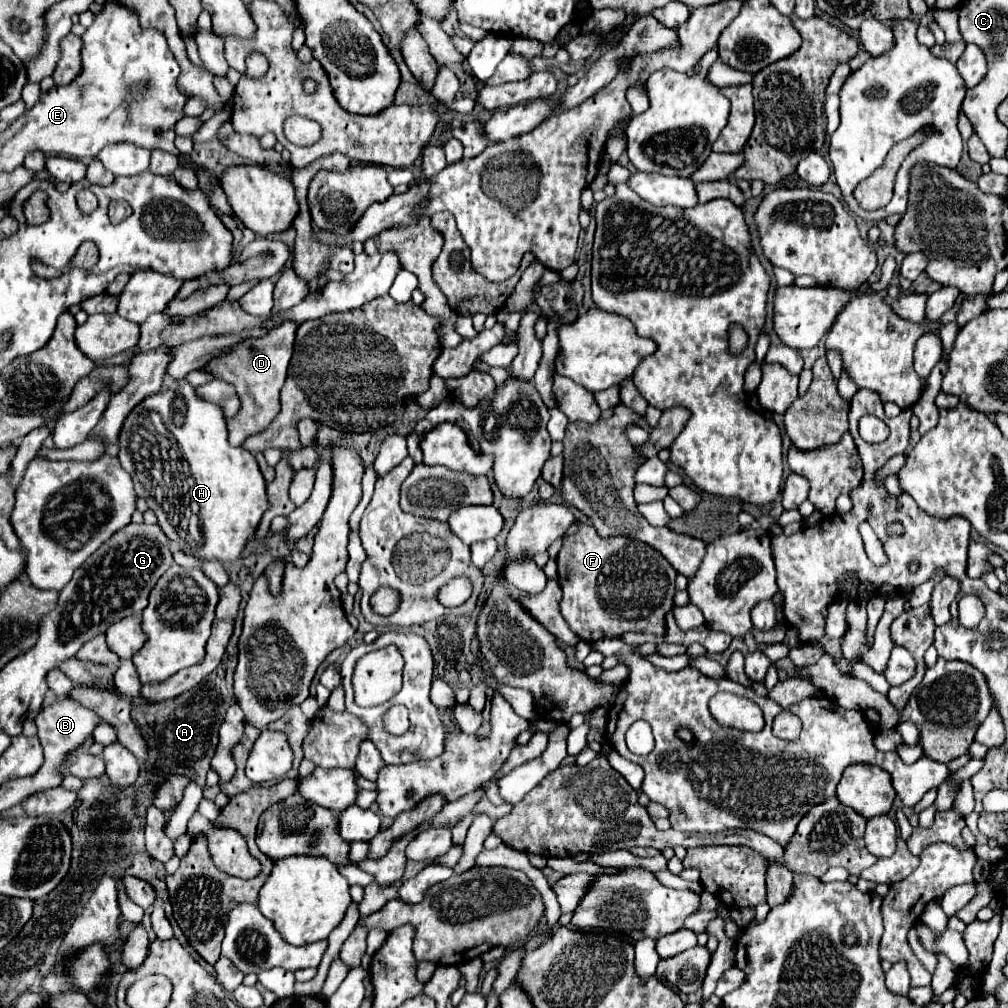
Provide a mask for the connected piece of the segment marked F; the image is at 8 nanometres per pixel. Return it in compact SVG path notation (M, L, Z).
M581 523L577 533L563 537L555 561L563 587L561 613L579 639L595 643L627 631L665 633L665 613L673 609L677 571L653 547L627 537L601 539L591 525Z

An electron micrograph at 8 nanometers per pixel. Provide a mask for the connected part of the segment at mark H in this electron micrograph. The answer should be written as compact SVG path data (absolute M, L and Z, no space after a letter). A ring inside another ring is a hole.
M177 379L177 381L169 381L169 391L167 393L155 393L151 397L147 397L145 401L141 401L131 413L129 417L125 419L125 425L121 429L121 435L119 435L119 461L121 465L127 469L127 473L133 477L133 483L135 483L135 493L139 497L143 497L147 501L147 505L155 511L157 519L159 519L159 527L165 529L165 535L175 541L179 545L179 549L195 559L201 559L205 557L205 561L221 561L221 563L227 563L227 561L235 561L241 557L243 549L247 547L247 543L251 539L255 539L255 531L259 527L259 521L263 517L263 513L269 509L269 499L267 499L267 491L265 491L265 479L259 471L259 465L253 457L253 453L241 449L241 447L231 447L229 441L227 441L227 427L225 427L225 417L221 413L221 409L217 409L217 405L213 403L207 403L207 401L201 401L193 391L193 387L189 387L183 379ZM177 401L183 401L185 403L185 419L183 419L183 425L175 425L175 403Z

